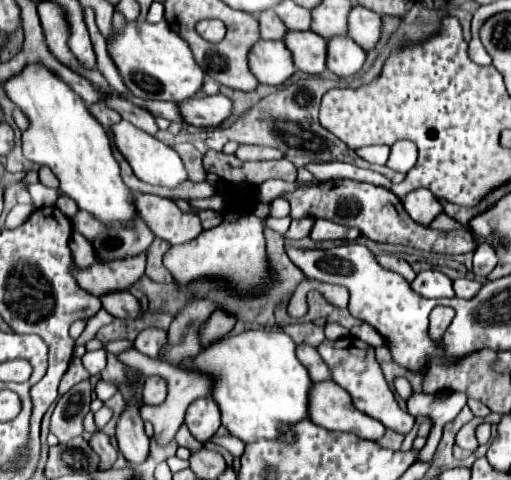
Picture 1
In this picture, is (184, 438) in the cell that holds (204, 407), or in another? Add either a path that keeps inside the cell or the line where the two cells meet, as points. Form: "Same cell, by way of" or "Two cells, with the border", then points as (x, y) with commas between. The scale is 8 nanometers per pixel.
Two cells, with the border (184, 423), (187, 425), (189, 432), (191, 432), (191, 434), (199, 442), (205, 444)

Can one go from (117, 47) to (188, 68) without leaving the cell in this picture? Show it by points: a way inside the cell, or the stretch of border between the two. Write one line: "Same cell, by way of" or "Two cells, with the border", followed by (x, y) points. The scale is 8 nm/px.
Same cell, by way of (169, 72)

